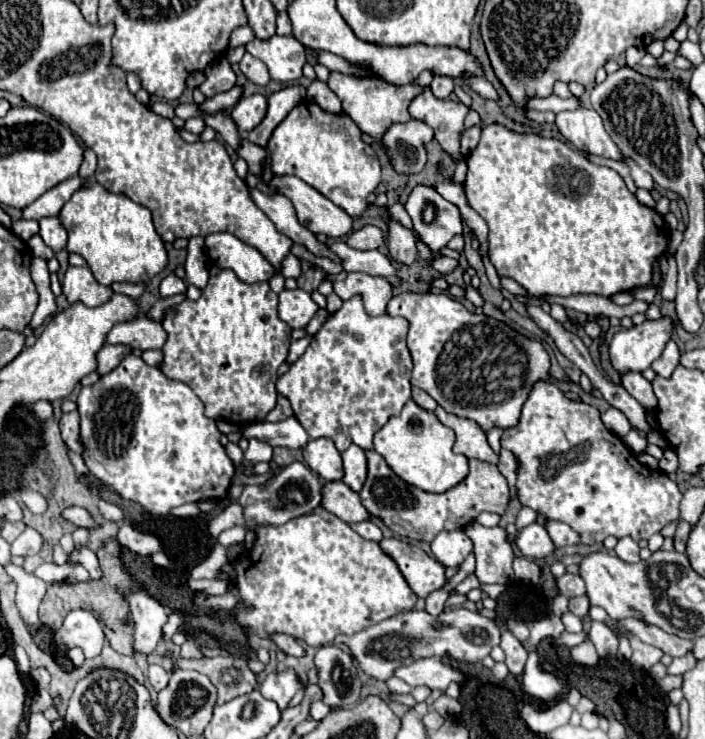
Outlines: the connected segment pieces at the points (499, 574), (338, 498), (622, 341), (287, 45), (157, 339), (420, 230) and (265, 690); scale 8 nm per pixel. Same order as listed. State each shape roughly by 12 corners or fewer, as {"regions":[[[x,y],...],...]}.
{"regions":[[[479,522],[465,526],[481,584],[513,580],[507,532]],[[345,482],[323,484],[323,508],[349,524],[373,518]],[[669,318],[619,330],[609,344],[619,374],[643,372],[661,356]],[[293,36],[253,40],[247,52],[273,80],[303,76],[305,48]],[[147,316],[115,324],[109,344],[163,348],[167,332]],[[429,186],[405,208],[433,256],[463,232],[459,208]],[[293,668],[267,674],[259,692],[287,708],[303,690]]]}

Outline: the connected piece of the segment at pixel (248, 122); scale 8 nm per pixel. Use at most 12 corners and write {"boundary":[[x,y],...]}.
{"boundary":[[263,94],[241,98],[231,118],[249,132],[267,112]]}

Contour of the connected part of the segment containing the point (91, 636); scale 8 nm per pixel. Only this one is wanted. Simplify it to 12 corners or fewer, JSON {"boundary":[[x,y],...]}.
{"boundary":[[73,610],[53,646],[81,648],[95,658],[105,646],[101,622]]}

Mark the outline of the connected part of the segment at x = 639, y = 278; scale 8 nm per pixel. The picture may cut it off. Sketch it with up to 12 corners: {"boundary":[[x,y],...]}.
{"boundary":[[555,138],[467,158],[489,258],[529,294],[651,286],[665,218]]}

